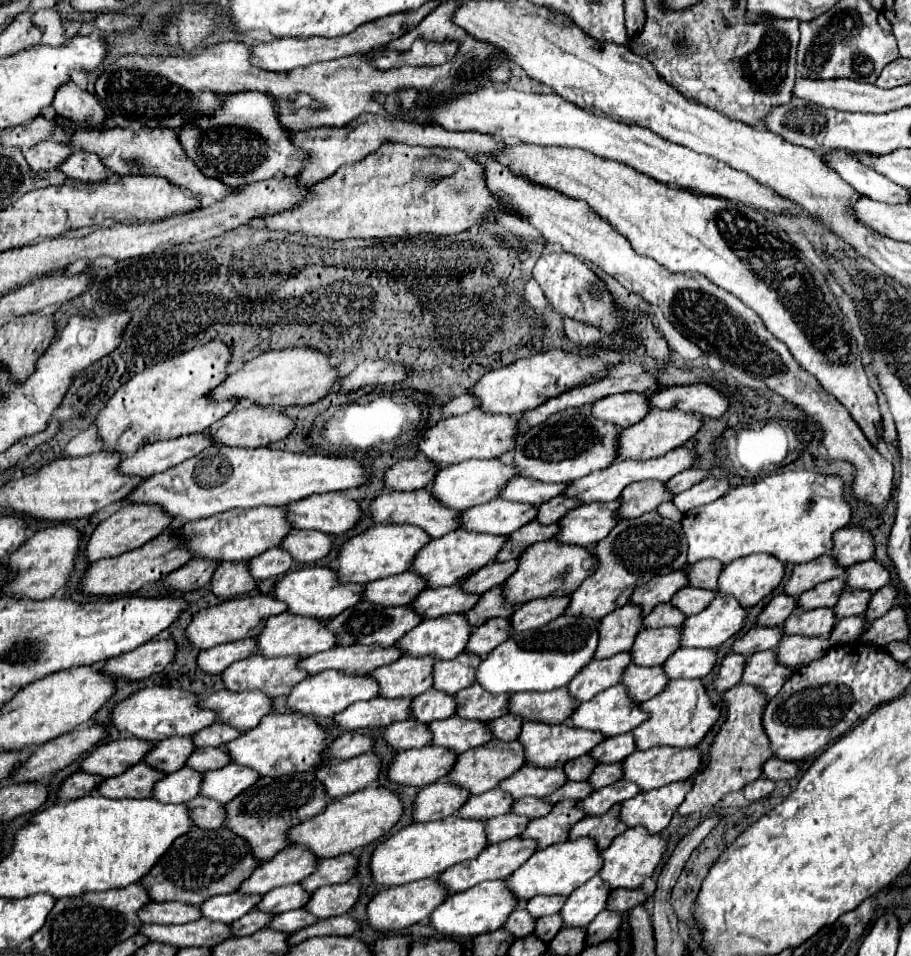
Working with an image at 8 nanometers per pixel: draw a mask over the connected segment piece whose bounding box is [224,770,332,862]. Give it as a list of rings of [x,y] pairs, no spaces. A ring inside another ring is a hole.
[[[312,770],[286,774],[280,778],[262,776],[260,780],[256,780],[256,784],[252,784],[252,788],[244,790],[240,796],[224,804],[224,826],[236,836],[244,838],[246,844],[252,848],[252,856],[264,862],[290,844],[286,838],[286,830],[290,826],[316,816],[328,806],[328,802],[332,800],[326,796],[322,784],[314,778]]]

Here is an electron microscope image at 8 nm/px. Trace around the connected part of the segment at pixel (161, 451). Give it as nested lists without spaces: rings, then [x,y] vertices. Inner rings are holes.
[[[206,432],[180,436],[174,440],[166,440],[166,442],[154,442],[154,444],[148,444],[136,450],[132,456],[122,458],[118,464],[118,472],[126,476],[148,478],[152,474],[174,468],[182,460],[196,456],[200,450],[208,446],[212,446],[212,440]]]

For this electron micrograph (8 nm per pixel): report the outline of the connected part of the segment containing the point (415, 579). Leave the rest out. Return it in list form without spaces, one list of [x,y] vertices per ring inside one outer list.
[[[408,570],[376,582],[368,582],[362,590],[362,600],[384,606],[404,606],[412,602],[424,588],[424,580]]]

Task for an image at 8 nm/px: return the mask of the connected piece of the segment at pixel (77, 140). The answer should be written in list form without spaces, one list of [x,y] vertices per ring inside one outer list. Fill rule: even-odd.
[[[108,128],[108,130],[82,130],[72,134],[74,148],[84,148],[86,152],[94,152],[102,158],[106,168],[114,174],[142,174],[142,176],[162,176],[168,178],[172,184],[192,192],[200,200],[220,200],[220,196],[230,196],[232,192],[240,192],[240,188],[228,188],[224,182],[218,182],[216,178],[204,176],[188,156],[184,156],[184,150],[180,148],[180,138],[178,132],[172,128],[156,128],[150,132],[134,132],[126,128]],[[178,180],[188,180],[178,184]]]

